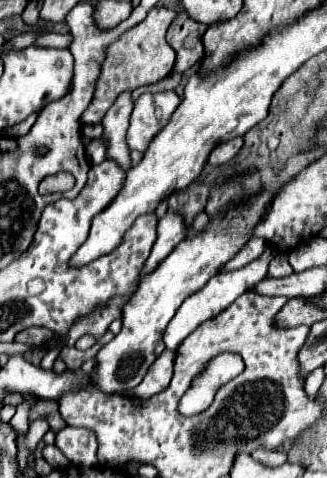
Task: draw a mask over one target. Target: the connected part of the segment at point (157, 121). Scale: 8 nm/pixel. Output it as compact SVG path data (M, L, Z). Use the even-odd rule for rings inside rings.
M173 90L161 94L143 94L131 114L131 124L127 130L129 148L143 154L151 144L151 138L165 128L179 102L181 98Z

